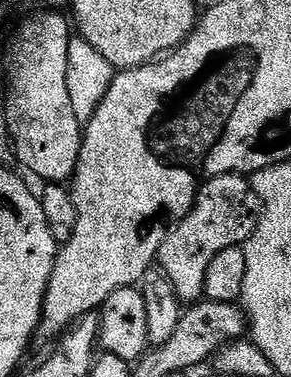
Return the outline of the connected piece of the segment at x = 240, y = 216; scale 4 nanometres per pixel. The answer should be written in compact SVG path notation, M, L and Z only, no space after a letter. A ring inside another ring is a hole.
M231 172L225 176L213 176L211 180L201 184L190 214L186 214L186 218L168 229L158 257L158 267L166 274L166 278L170 278L170 286L174 288L180 301L195 302L204 296L206 270L210 262L214 262L214 257L222 254L222 250L239 248L248 243L260 221L260 209L258 194L243 175Z

